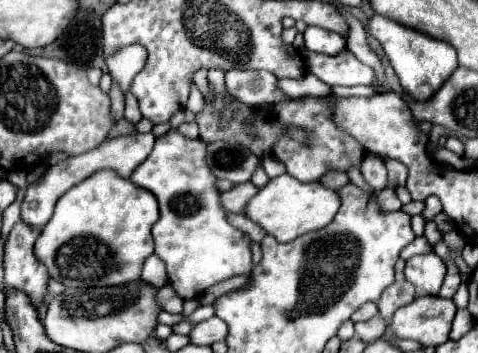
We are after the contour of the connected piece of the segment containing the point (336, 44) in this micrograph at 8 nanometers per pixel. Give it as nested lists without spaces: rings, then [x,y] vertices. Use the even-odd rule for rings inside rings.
[[[308,26],[304,32],[304,40],[308,50],[328,54],[328,56],[334,56],[346,48],[346,40],[340,34],[324,30],[320,26]]]

